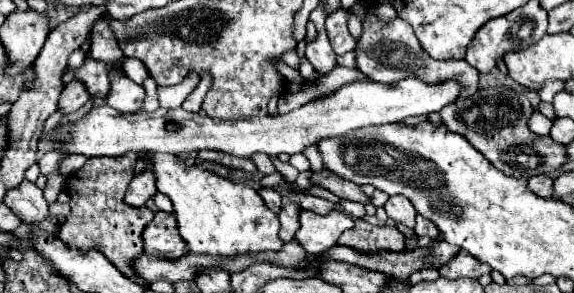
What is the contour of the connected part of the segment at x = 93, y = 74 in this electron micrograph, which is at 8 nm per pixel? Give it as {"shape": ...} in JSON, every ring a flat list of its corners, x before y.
{"shape":[[85,59,79,69,73,71,73,69,67,67,63,71,63,83,67,85,71,81,81,81,85,85,85,89,89,91,91,97,105,99,109,95,109,89,111,89,109,71,111,71,111,65,107,65,103,61]]}

